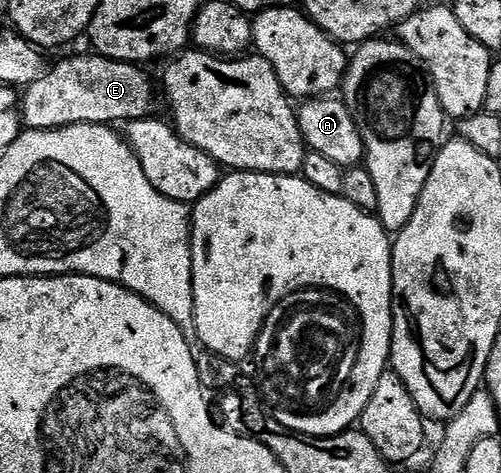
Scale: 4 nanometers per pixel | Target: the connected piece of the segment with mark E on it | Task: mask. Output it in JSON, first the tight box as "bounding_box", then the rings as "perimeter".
{"bounding_box":[20,52,155,130],"perimeter":[[[97,52],[89,53],[66,58],[55,66],[53,63],[40,80],[25,87],[20,98],[20,118],[29,129],[55,130],[85,122],[97,126],[125,124],[155,113],[154,86],[141,65],[113,62]]]}

